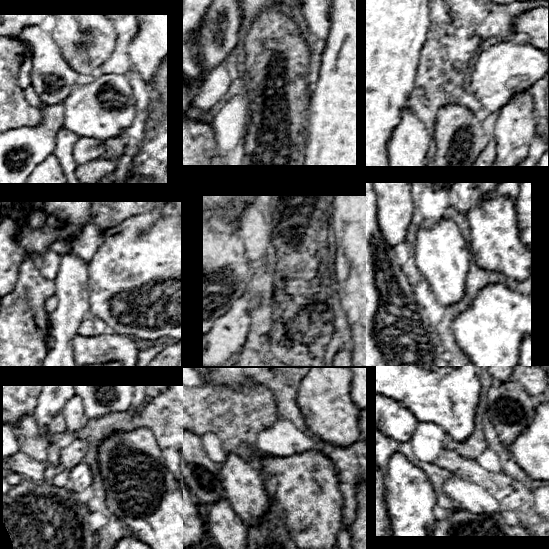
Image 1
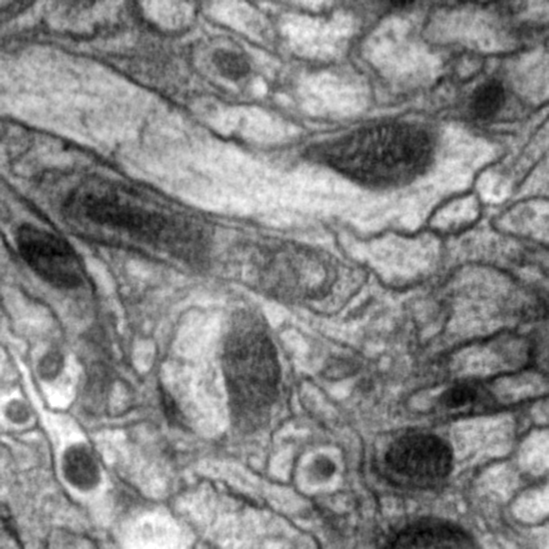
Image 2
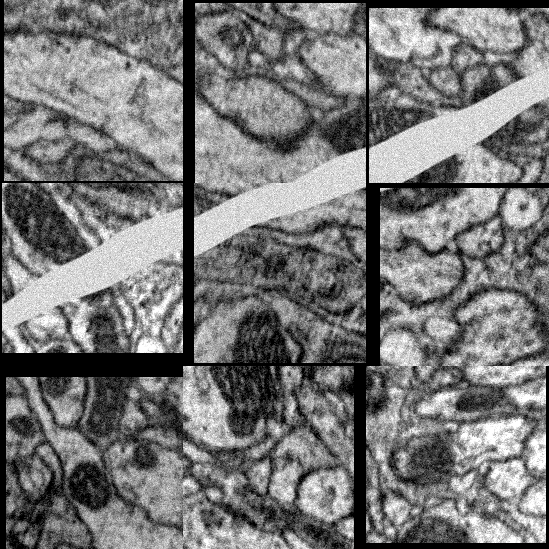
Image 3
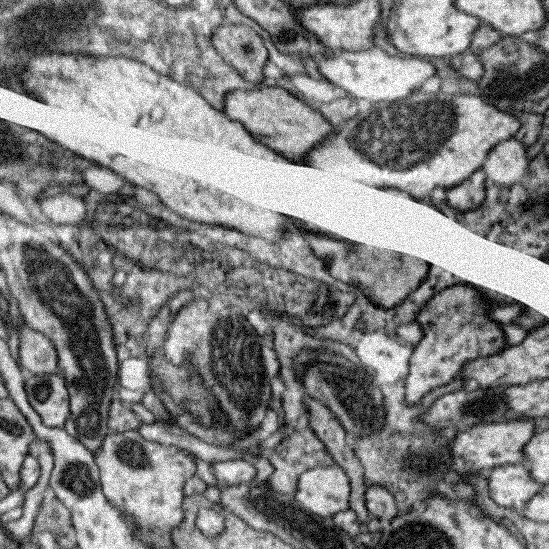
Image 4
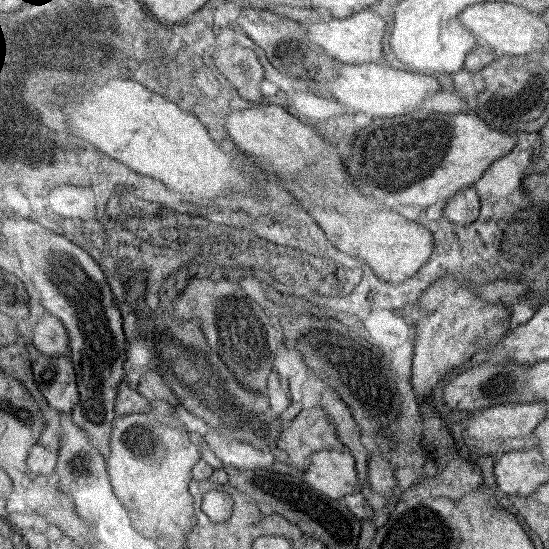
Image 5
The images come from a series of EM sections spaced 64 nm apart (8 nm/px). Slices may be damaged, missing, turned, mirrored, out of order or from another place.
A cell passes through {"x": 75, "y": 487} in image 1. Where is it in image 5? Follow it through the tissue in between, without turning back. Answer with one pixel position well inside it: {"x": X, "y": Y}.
{"x": 380, "y": 475}

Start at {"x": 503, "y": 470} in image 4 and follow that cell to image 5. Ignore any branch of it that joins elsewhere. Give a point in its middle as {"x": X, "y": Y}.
{"x": 522, "y": 473}

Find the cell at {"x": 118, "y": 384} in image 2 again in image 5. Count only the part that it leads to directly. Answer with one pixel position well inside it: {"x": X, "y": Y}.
{"x": 129, "y": 401}

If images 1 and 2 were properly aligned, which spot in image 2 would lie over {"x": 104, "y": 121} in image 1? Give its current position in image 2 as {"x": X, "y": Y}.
{"x": 70, "y": 374}

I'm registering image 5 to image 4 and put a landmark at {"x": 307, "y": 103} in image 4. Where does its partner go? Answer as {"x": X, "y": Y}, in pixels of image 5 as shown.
{"x": 301, "y": 120}

